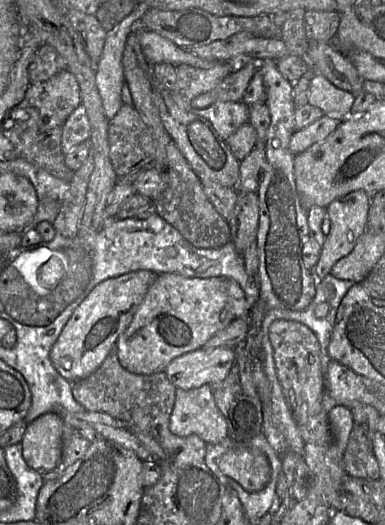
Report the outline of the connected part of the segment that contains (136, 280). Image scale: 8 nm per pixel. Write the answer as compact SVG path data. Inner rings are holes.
M138 270L112 277L96 285L76 307L50 351L50 360L66 380L81 380L104 361L117 338L130 324L158 274Z

